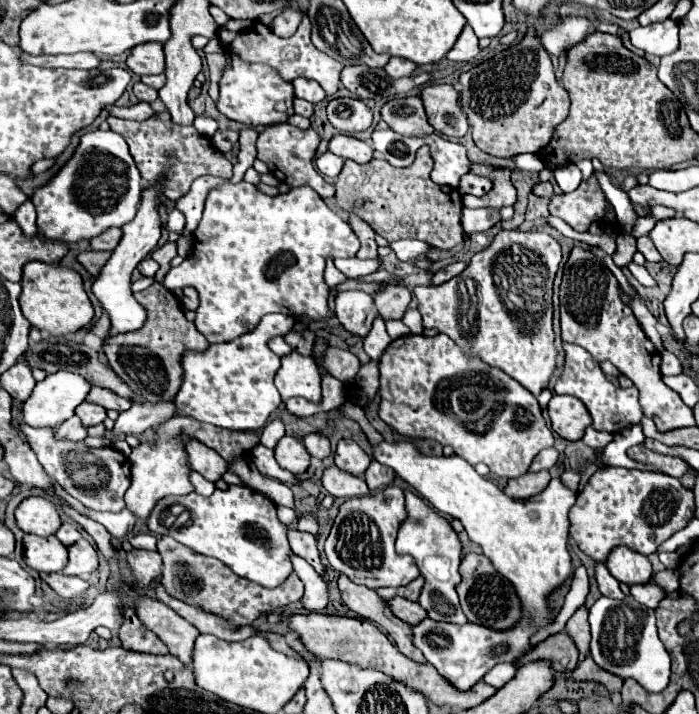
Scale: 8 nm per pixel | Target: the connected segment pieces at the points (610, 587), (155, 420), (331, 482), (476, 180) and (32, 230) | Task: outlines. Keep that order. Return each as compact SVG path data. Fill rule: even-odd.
M596 564L596 580L598 580L598 588L604 596L610 596L610 598L624 598L620 586L618 586L618 580L608 572L606 564Z
M136 402L126 412L120 412L114 428L110 430L114 436L128 436L128 434L142 434L148 428L154 428L168 418L174 416L174 402L162 402L162 404L148 404L148 402Z
M336 466L324 470L322 484L328 490L328 494L340 496L340 498L366 496L370 492L364 478L354 478L352 474L348 474L348 472L344 472L344 470L336 468Z
M466 174L462 176L460 180L460 186L458 186L464 194L474 194L474 196L482 196L486 194L490 188L492 188L492 182L484 176L474 176L474 174Z
M26 200L22 206L18 206L18 210L12 214L12 218L18 222L24 236L36 236L38 234L36 212L34 212L34 204L30 200Z

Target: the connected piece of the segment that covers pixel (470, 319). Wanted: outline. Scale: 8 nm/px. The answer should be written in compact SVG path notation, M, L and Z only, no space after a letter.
M500 230L496 234L496 238L492 240L492 244L474 254L472 256L472 262L466 266L466 270L458 276L454 276L452 280L444 282L442 286L418 286L414 288L414 296L418 300L418 312L422 314L422 322L424 322L424 328L436 328L438 332L444 332L448 334L460 348L462 352L466 352L466 356L470 358L480 358L482 362L490 364L490 366L496 366L500 370L504 370L508 376L512 376L516 382L520 382L526 390L530 390L534 396L538 396L542 390L546 390L554 370L556 370L556 356L558 356L558 350L554 346L554 330L552 330L552 282L554 282L554 276L556 276L556 270L558 270L558 264L560 264L560 258L562 258L562 252L560 252L560 244L544 234L544 232L522 232L522 230Z

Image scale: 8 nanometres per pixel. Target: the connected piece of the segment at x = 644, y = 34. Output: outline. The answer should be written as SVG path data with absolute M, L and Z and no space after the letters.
M664 20L648 26L638 26L630 30L630 42L656 56L666 56L678 48L678 24L674 20Z

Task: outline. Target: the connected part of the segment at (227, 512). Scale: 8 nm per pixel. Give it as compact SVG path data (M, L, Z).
M230 484L226 490L216 488L212 496L198 496L196 492L166 496L152 510L148 528L156 534L172 536L198 554L222 560L234 574L266 588L276 588L294 572L294 552L286 536L288 528L278 520L276 504L246 486Z

